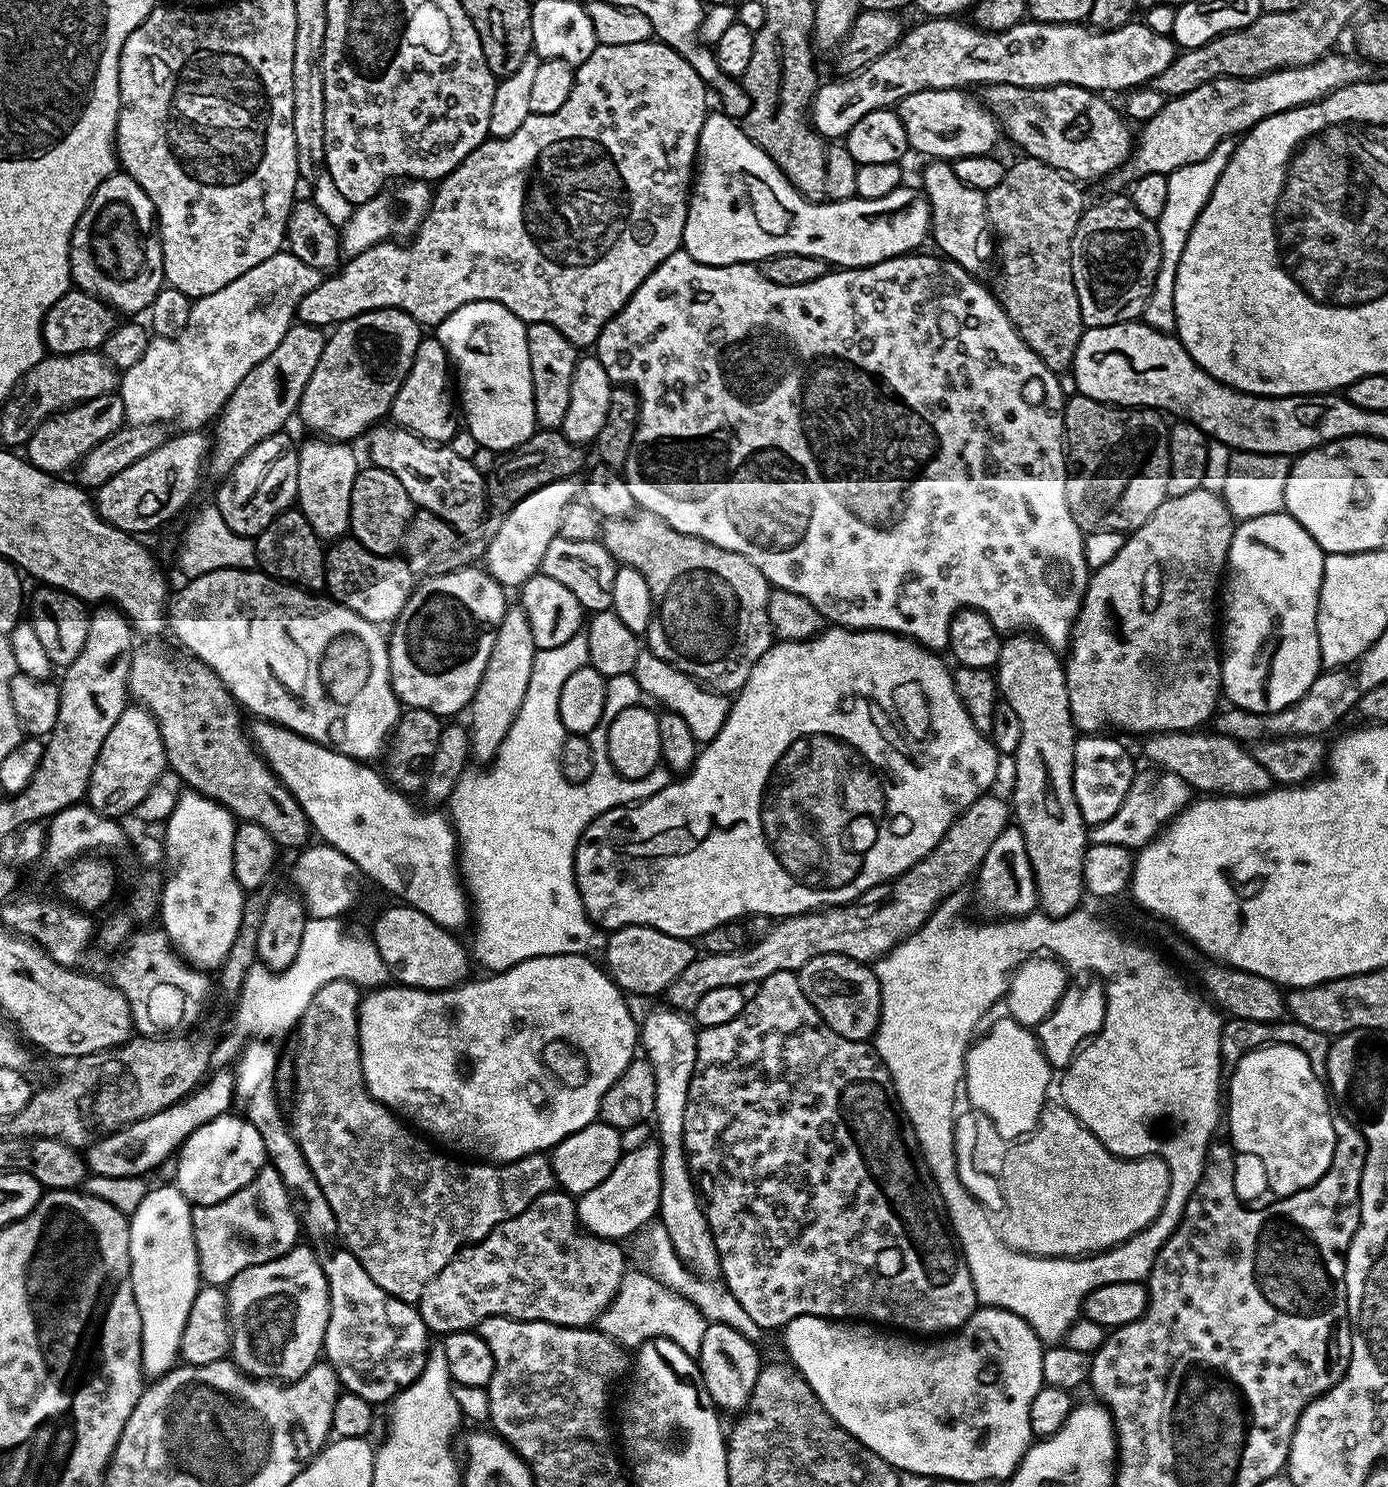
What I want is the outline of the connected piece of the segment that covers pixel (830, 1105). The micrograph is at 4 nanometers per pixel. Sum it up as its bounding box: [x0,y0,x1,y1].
[685,972,978,1338]

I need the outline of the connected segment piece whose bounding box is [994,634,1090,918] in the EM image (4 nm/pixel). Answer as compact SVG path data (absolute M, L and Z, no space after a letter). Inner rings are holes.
M1012 634L1001 643L1000 657L994 669L996 686L1003 703L1018 714L1021 723L1021 741L1012 757L1014 763L1014 790L1012 814L1017 827L1023 830L1026 850L1030 855L1031 868L1035 872L1037 905L1045 916L1065 917L1079 909L1086 889L1083 880L1085 852L1089 848L1088 825L1082 818L1074 797L1073 766L1074 746L1078 733L1070 714L1070 698L1066 686L1066 668L1052 648L1035 634Z

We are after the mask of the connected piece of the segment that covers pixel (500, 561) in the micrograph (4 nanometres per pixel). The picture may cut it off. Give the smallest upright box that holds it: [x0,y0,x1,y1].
[486,478,582,589]

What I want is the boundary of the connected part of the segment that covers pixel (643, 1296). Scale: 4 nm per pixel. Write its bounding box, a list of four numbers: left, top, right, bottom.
[596,1269,708,1357]

